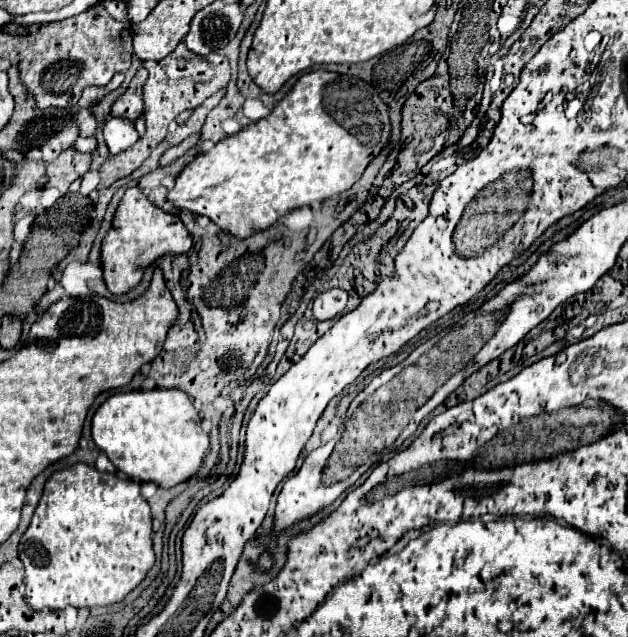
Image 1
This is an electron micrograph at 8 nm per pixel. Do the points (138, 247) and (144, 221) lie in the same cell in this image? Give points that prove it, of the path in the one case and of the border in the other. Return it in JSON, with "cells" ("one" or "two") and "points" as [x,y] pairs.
{"cells":"one","points":[[144,234]]}

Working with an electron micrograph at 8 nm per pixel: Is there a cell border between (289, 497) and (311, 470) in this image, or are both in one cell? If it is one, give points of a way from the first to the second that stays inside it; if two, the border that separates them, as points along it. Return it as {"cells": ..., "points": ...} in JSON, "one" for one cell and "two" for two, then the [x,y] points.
{"cells":"one","points":[[301,483]]}

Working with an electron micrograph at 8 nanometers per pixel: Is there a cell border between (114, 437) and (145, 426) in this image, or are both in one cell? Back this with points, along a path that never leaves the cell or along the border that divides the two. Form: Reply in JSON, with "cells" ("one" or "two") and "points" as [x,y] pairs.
{"cells":"one","points":[[131,438]]}

